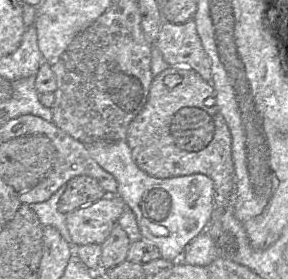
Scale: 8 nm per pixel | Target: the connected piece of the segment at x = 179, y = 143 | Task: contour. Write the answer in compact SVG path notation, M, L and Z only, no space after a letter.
M169 66L154 76L147 101L127 129L126 142L136 165L148 175L165 179L191 174L204 174L214 183L214 210L206 232L217 238L222 233L221 216L234 200L235 170L232 160L232 136L221 114L216 92L211 82L203 79L191 67Z

